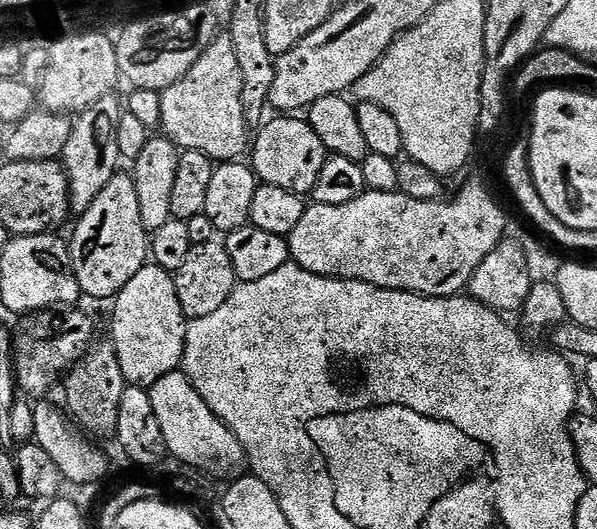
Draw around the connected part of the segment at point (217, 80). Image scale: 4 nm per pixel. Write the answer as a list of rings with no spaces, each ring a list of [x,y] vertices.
[[[216,36],[215,42],[203,52],[197,63],[193,63],[193,67],[189,67],[187,74],[162,90],[162,136],[178,145],[180,150],[201,151],[216,163],[240,160],[249,149],[249,126],[241,107],[242,82],[241,67],[231,38]]]

